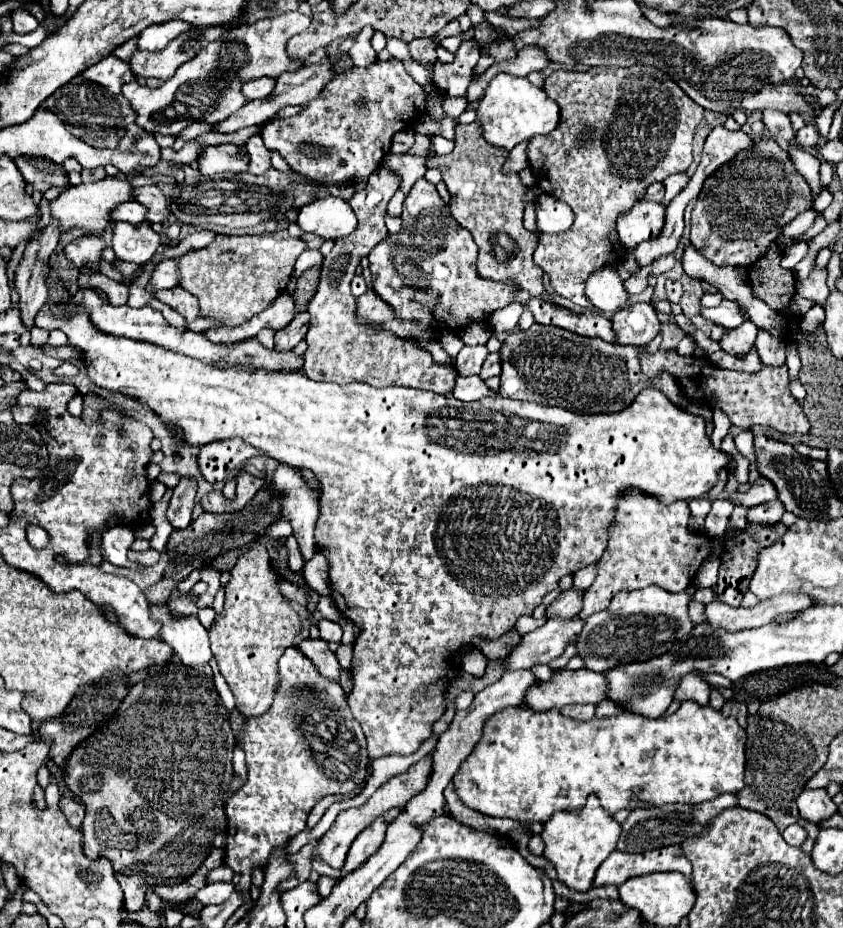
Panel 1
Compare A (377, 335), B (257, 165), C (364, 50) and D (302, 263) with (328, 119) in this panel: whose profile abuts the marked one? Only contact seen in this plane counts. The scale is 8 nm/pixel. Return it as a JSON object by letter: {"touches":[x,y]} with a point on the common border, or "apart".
{"A":{"touches":[373,172]},"B":{"touches":[264,143]},"C":{"touches":[368,65]},"D":"apart"}

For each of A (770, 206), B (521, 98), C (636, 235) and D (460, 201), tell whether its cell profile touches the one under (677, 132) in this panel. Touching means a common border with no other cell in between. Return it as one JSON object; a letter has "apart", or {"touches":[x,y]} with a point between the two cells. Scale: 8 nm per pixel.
{"A":"apart","B":{"touches":[558,110]},"C":{"touches":[617,220]},"D":{"touches":[533,258]}}

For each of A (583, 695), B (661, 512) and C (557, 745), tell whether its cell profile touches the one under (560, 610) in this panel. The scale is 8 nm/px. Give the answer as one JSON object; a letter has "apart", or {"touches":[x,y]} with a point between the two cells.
{"A":"apart","B":{"touches":[581,602]},"C":"apart"}

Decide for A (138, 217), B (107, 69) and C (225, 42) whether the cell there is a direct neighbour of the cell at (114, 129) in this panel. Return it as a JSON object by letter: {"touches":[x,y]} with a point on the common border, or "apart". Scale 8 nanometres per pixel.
{"A":"apart","B":{"touches":[100,85]},"C":{"touches":[130,104]}}

